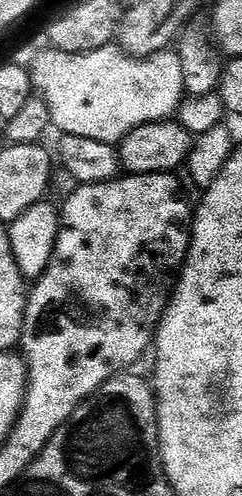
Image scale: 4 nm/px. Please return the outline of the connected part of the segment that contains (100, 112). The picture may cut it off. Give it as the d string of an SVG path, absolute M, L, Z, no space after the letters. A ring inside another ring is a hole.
M115 43L86 54L66 54L48 46L40 51L30 65L35 95L46 102L52 128L57 133L78 138L94 138L116 146L140 126L171 120L179 113L186 99L182 82L182 62L175 51L165 50L149 56L131 56Z

